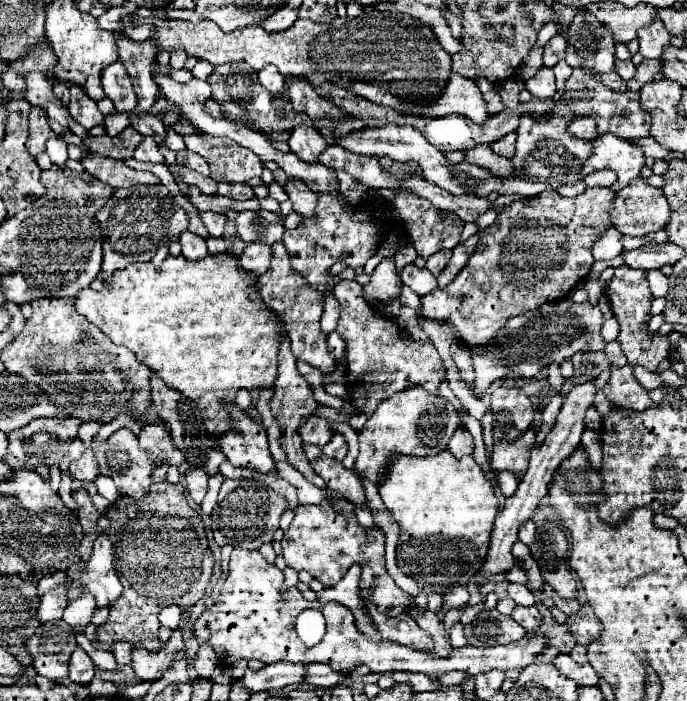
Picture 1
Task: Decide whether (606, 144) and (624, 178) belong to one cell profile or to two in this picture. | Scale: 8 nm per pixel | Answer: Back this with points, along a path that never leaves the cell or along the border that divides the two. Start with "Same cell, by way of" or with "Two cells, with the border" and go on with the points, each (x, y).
Same cell, by way of (617, 160)

